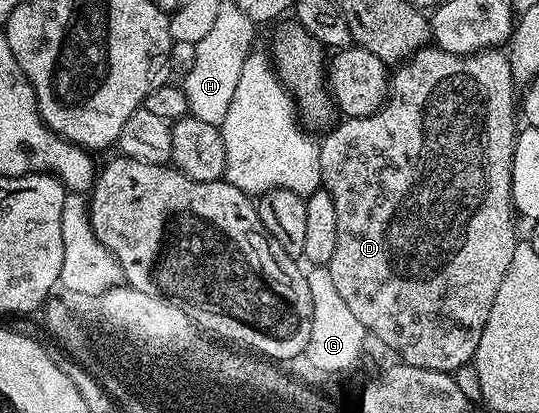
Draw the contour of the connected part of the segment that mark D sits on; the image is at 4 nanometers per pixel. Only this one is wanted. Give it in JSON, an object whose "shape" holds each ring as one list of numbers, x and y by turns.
{"shape":[[427,45,413,52,391,72,388,98,380,110,366,117,345,118,340,121,344,123,337,122,325,134,329,135,319,140,322,187,330,193,330,197,334,197,334,210,338,216,338,241,334,257,330,257,326,264,330,278,339,295,346,300,348,308,354,312,354,317,362,321,365,332,371,338,373,335,374,338,381,339,390,350,397,351,401,363,409,363,418,369,455,373,460,366,473,362,487,317,493,308,494,297,501,288,518,242,517,220,512,205,512,154,518,134,517,97,518,85,512,78,510,61,503,50,489,49,475,51,473,55,455,55,441,47]]}

